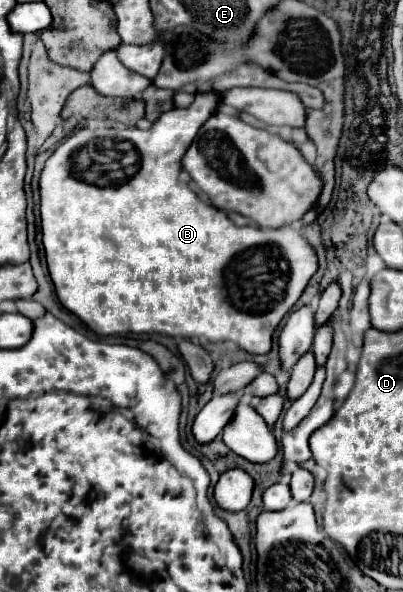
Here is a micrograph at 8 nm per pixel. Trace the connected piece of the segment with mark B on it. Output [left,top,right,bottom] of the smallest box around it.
[40,93,318,353]

